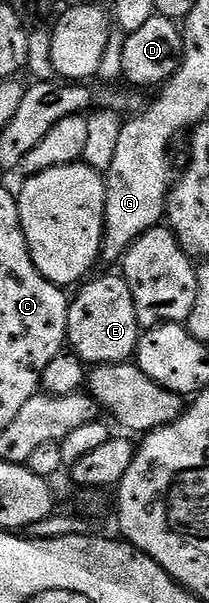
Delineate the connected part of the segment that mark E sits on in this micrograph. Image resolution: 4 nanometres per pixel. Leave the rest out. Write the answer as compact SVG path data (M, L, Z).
M123 275L116 277L96 277L85 280L75 290L68 307L68 336L66 345L75 353L85 366L127 365L135 358L136 348L142 336L138 311L134 307L134 295L130 295L130 287Z

